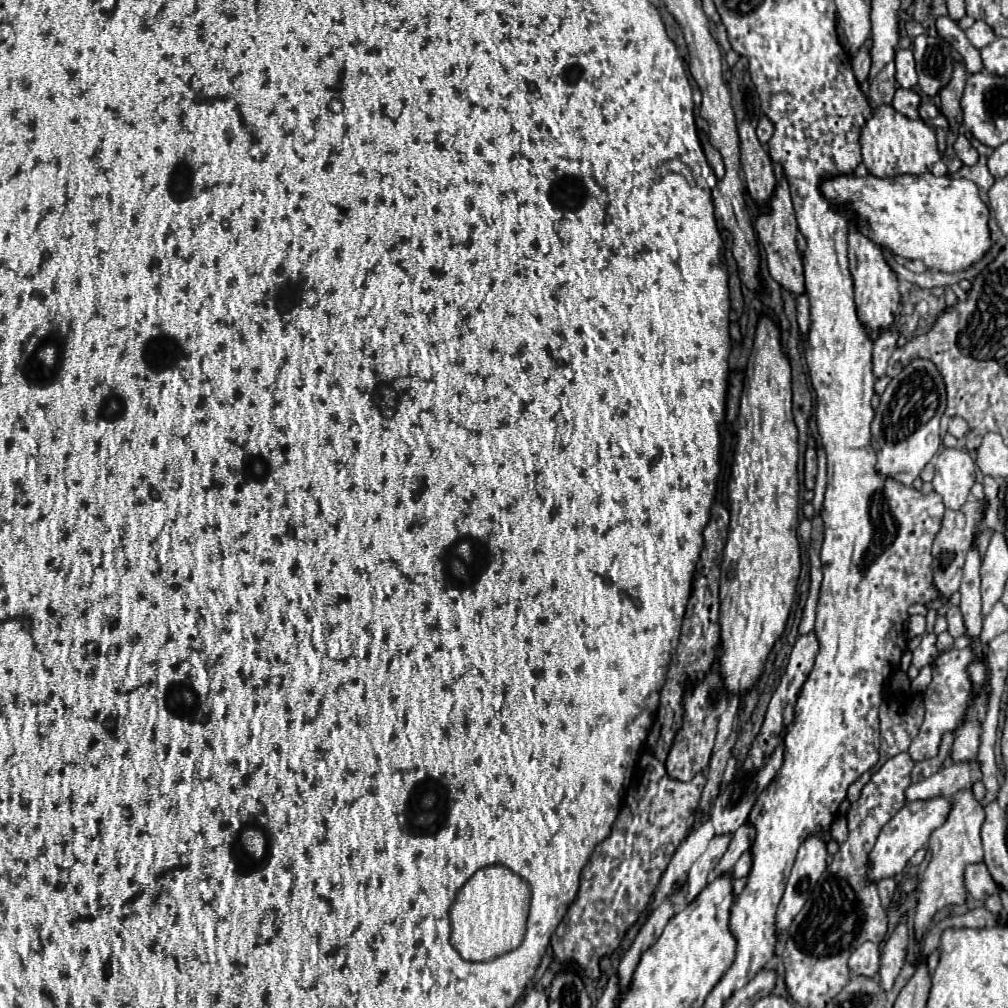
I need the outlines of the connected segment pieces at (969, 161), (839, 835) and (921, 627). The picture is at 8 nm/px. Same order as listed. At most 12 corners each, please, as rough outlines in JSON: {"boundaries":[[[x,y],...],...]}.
{"boundaries":[[[959,135],[953,147],[967,167],[977,165],[979,153],[965,135]],[[837,817],[831,825],[831,839],[847,839],[847,821]],[[913,615],[907,621],[911,637],[925,633],[925,615]]]}

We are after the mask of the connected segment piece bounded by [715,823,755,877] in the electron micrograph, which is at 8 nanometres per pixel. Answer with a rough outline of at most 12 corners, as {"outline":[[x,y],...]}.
{"outline":[[749,823],[733,833],[715,875],[729,873],[749,851],[755,829]]}

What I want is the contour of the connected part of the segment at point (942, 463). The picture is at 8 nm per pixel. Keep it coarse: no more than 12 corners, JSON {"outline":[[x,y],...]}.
{"outline":[[967,451],[933,457],[933,491],[959,509],[975,483]]}

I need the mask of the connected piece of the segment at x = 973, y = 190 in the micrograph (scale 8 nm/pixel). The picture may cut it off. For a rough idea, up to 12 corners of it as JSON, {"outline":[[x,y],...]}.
{"outline":[[841,175],[871,241],[957,273],[995,245],[969,179]]}

